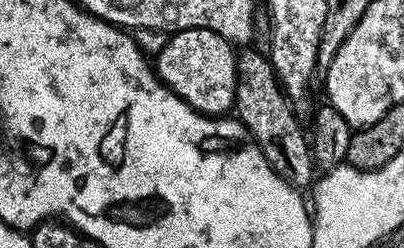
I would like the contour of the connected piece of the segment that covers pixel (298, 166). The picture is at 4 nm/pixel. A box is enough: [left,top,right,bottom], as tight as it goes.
[234,51,316,190]

